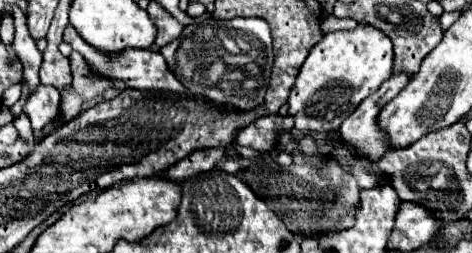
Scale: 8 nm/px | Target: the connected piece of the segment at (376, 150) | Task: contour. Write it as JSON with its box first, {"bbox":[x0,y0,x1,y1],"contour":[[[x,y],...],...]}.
{"bbox":[339,74,409,160],"contour":[[[393,74],[375,94],[365,98],[351,116],[347,116],[339,132],[348,147],[357,148],[357,152],[363,152],[369,160],[379,160],[389,150],[387,136],[377,126],[377,114],[407,82],[409,78],[405,74]]]}

